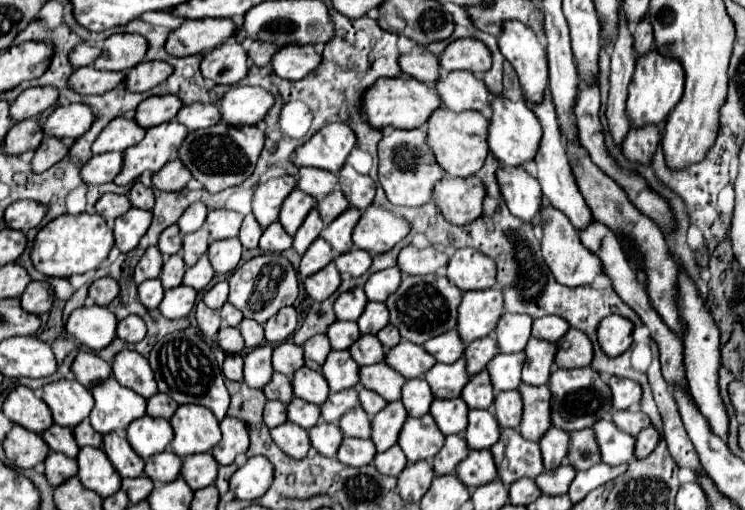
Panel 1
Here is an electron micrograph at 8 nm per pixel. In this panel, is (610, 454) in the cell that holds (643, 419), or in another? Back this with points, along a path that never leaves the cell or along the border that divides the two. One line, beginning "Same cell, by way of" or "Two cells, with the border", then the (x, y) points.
Two cells, with the border (612, 420), (617, 425), (617, 428), (620, 428), (621, 430), (624, 430), (627, 434), (636, 437)

